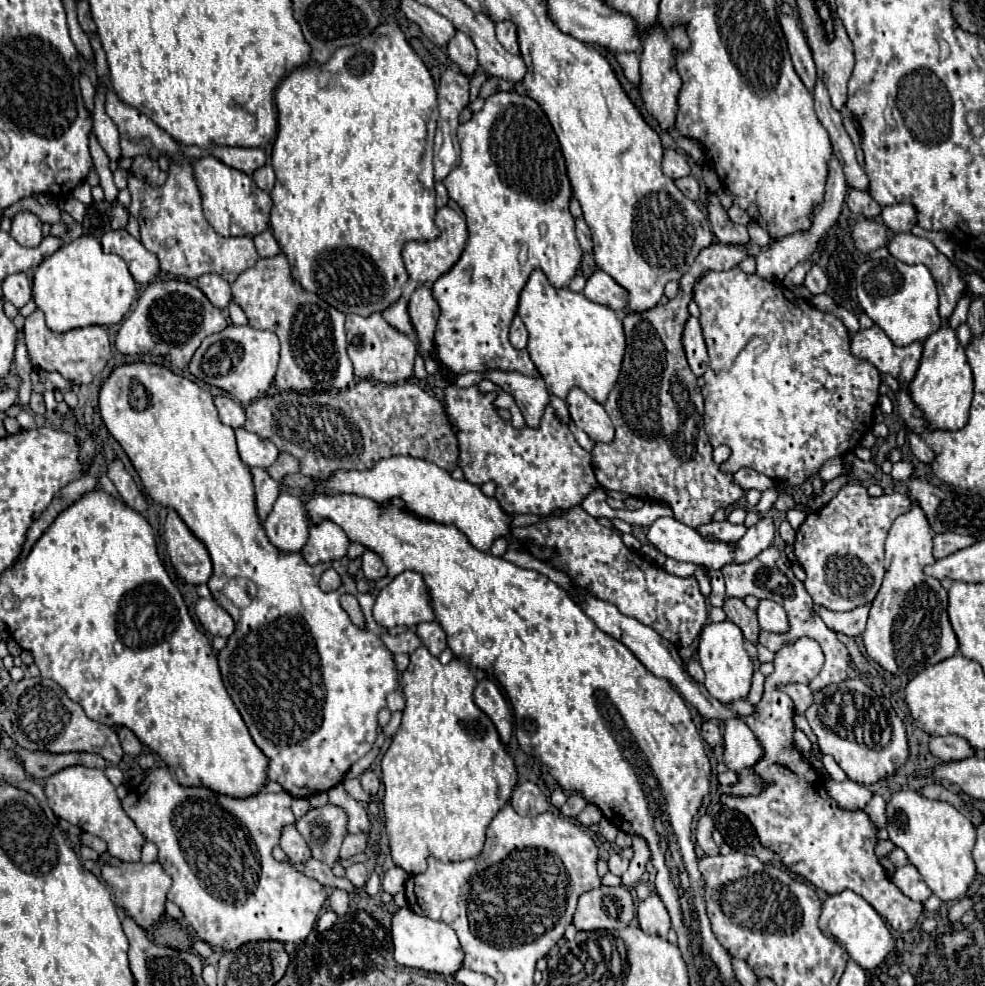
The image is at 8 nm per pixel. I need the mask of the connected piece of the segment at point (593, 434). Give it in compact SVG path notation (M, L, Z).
M573 389L565 399L571 419L579 429L583 429L595 443L611 443L615 437L613 423L605 413L603 405L593 401L585 391Z

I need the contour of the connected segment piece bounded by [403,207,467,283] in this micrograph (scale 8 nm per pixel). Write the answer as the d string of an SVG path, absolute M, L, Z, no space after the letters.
M451 207L437 209L435 223L437 223L437 227L441 231L441 235L435 241L425 241L425 243L409 241L403 247L403 261L405 261L405 267L409 271L409 277L413 281L419 281L419 283L435 283L441 275L445 275L459 261L459 257L463 253L463 247L467 243L465 219L461 215L457 215Z

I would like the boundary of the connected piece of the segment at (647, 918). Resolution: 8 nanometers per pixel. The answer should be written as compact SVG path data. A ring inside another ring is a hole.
M657 893L649 895L645 901L639 903L639 907L637 907L637 919L639 919L641 929L647 935L667 937L671 921L669 921L669 913L667 913L663 901L657 897Z

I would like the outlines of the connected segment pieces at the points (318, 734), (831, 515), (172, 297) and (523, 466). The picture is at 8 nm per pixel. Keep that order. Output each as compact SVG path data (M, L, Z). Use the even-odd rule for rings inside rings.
M121 365L101 387L99 411L109 433L133 461L149 497L165 507L173 507L189 531L209 551L213 575L207 585L215 601L235 619L235 631L219 651L219 669L255 745L271 761L268 779L278 781L293 797L329 791L341 783L353 761L359 761L375 745L377 713L385 707L385 697L397 689L399 671L395 667L395 655L381 639L381 633L387 629L377 625L371 615L375 597L355 589L357 581L347 573L347 555L335 561L309 565L301 553L279 551L267 539L255 507L251 471L239 457L235 431L217 417L209 387L199 387L185 377L177 377L163 365ZM329 567L337 569L343 577L343 585L337 591L323 593L319 589L319 577ZM233 577L245 577L257 585L257 599L245 609L235 607L221 593L221 587ZM343 593L351 593L359 599L367 629L357 627L343 611L339 603Z
M849 483L823 509L807 515L807 521L797 529L793 549L807 573L805 589L815 605L829 611L853 611L873 601L885 575L883 543L887 531L893 521L909 509L909 495L893 493L871 497L861 483Z
M155 281L139 297L133 313L123 321L115 347L123 355L161 355L165 361L183 369L189 365L193 353L207 335L219 333L227 327L221 309L209 303L199 287L187 281Z
M449 385L445 389L447 399L447 417L451 425L459 427L457 439L459 439L459 467L465 473L467 481L473 481L477 485L483 485L487 481L495 481L497 493L495 497L509 509L509 513L533 513L533 515L549 515L553 509L571 509L579 505L591 491L597 489L597 479L591 467L591 455L575 441L573 433L567 425L563 425L555 415L553 409L547 407L541 419L539 429L513 429L511 423L505 423L497 411L495 411L495 393L479 393L477 387L469 389L457 389L455 385Z

